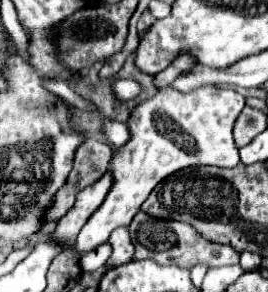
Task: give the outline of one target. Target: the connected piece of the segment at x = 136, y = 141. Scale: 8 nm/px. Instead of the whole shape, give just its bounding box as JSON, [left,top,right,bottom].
[79,56,245,254]

